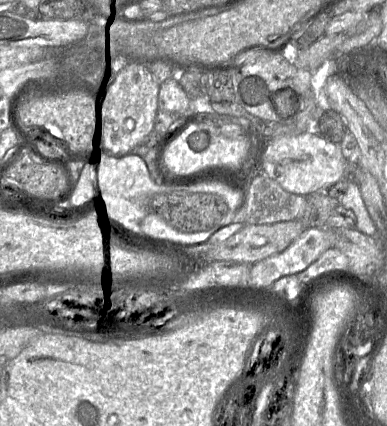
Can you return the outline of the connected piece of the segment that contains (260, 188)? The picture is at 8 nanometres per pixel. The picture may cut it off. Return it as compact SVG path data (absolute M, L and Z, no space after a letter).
M263 172L256 175L244 190L244 202L237 210L234 222L220 228L207 241L218 244L240 231L245 225L266 225L300 218L306 207L306 196L289 193Z

